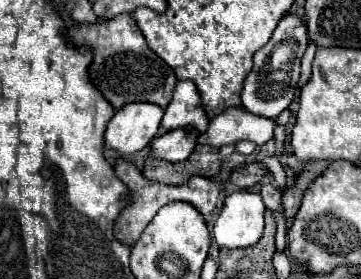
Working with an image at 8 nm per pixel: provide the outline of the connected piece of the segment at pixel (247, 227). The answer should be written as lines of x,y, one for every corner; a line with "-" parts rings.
236,190
224,200
224,208
214,224
214,240
218,248
254,246
264,230
266,206
260,194

